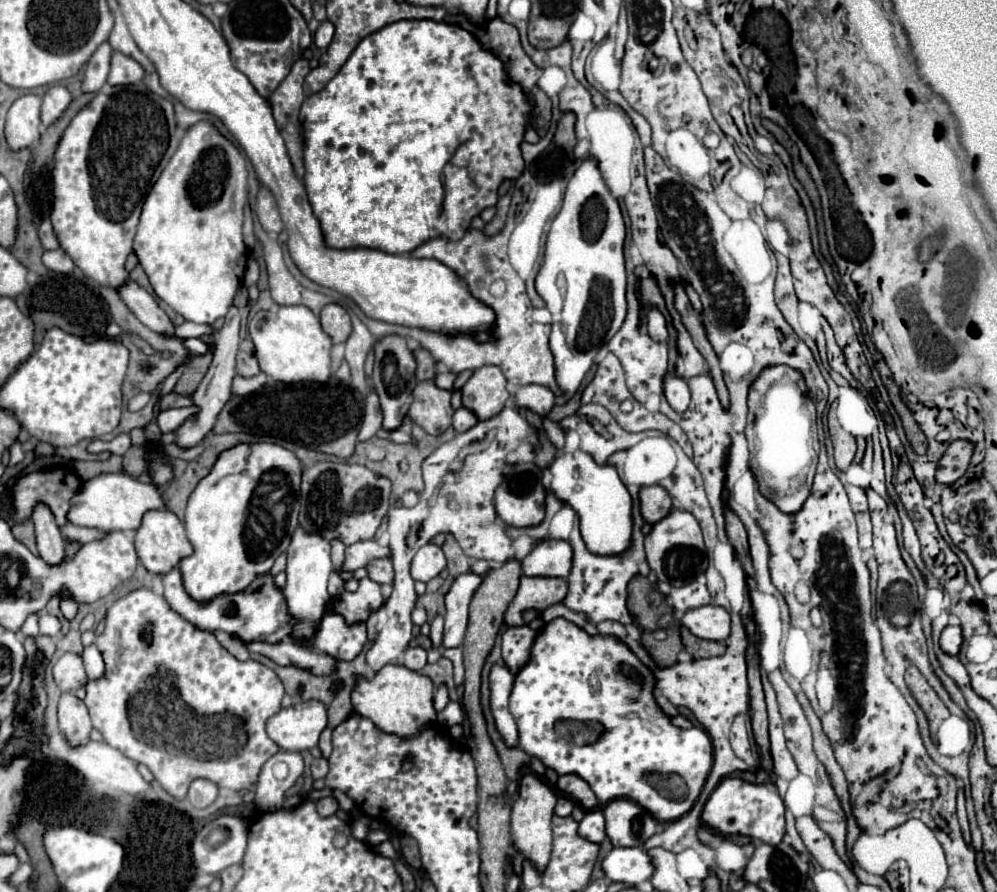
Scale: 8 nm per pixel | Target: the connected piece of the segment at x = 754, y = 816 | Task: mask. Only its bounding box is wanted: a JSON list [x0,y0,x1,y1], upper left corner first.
[701,777,785,845]

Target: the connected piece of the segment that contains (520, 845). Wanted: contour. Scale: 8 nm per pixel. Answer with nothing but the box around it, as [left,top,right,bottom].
[511,773,557,869]

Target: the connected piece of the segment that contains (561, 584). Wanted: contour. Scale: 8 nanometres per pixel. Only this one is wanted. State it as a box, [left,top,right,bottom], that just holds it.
[505,577,569,627]

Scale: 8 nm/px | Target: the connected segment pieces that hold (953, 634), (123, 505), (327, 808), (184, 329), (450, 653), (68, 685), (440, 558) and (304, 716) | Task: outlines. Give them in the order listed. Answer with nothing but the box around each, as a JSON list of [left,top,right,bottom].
[[941,627,963,655],[69,473,165,531],[317,797,339,817],[175,321,213,339],[439,647,463,671],[53,653,89,693],[411,543,447,583],[267,701,327,751]]

